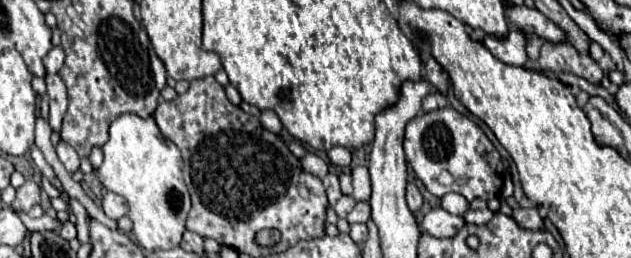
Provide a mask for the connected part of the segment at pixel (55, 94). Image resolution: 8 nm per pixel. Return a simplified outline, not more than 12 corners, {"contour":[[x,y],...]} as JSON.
{"contour":[[46,74],[48,122],[60,130],[68,108],[66,86],[58,74]]}

